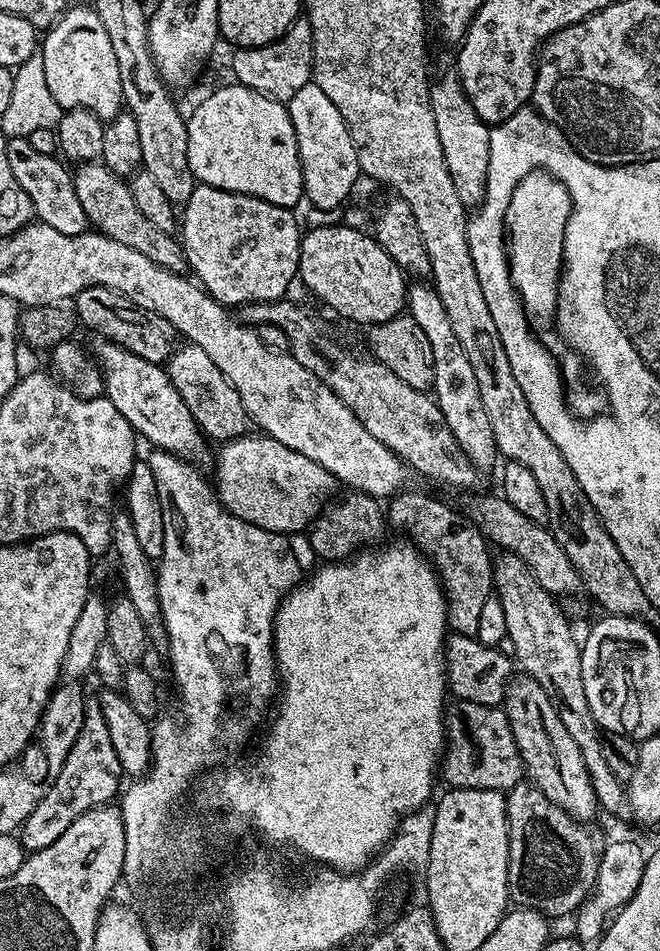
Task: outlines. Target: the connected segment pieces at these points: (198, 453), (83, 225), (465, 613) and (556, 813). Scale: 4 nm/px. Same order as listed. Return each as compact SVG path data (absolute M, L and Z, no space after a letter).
M103 338L95 342L96 352L100 355L98 364L103 373L103 395L118 406L137 437L144 439L145 436L153 449L173 452L190 464L203 465L208 454L206 436L196 424L194 414L190 412L190 406L186 406L182 394L174 390L167 371L154 362L146 362L146 358L138 358L138 354L130 354L130 350L114 342Z
M26 138L8 140L10 174L14 174L18 186L26 190L35 219L46 226L54 226L54 230L62 234L77 236L89 231L90 225L86 210L82 210L82 202L78 202L78 194L72 181L73 173L67 172L57 160L59 159L55 155L38 153Z
M401 490L391 497L386 508L386 520L389 525L401 528L405 532L407 539L415 544L421 552L427 556L432 567L435 568L437 576L440 577L440 587L444 589L444 598L448 601L448 623L451 631L458 635L475 637L478 630L478 617L482 611L482 605L486 598L493 595L492 587L492 566L494 563L493 553L488 553L490 549L489 541L484 539L479 528L464 515L463 511L451 508L444 500L439 500L436 496L431 496L428 492L408 492Z
M521 782L513 786L506 792L506 818L508 819L508 899L513 905L519 906L521 909L532 909L536 912L543 913L545 917L567 916L571 917L573 913L585 901L586 897L593 891L596 882L596 871L599 870L600 854L602 851L602 841L596 832L587 832L585 825L579 820L575 820L570 814L566 814L558 806L554 806L554 802L550 802L550 798L546 798L546 794L542 794L542 790L538 790L535 784L531 782Z

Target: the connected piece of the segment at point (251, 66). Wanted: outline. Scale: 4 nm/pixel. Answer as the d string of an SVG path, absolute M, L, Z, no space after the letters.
M298 18L287 31L266 47L239 48L233 51L233 79L248 89L258 90L280 103L292 100L294 94L308 84L312 77L313 38L312 27L306 18Z

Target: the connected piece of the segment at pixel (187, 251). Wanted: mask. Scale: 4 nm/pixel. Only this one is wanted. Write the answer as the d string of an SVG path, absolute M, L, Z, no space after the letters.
M197 183L188 201L182 205L182 247L191 275L219 304L225 306L265 304L281 299L300 271L302 228L296 225L296 214L293 209L274 206L262 198Z

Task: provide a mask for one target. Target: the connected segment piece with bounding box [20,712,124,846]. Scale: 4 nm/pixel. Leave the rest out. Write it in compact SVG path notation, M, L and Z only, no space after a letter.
M87 713L83 729L75 746L69 752L67 760L49 792L32 811L20 828L21 842L44 842L53 845L82 816L91 809L109 805L122 788L121 778L124 771L121 760L114 751L108 726L103 713Z

